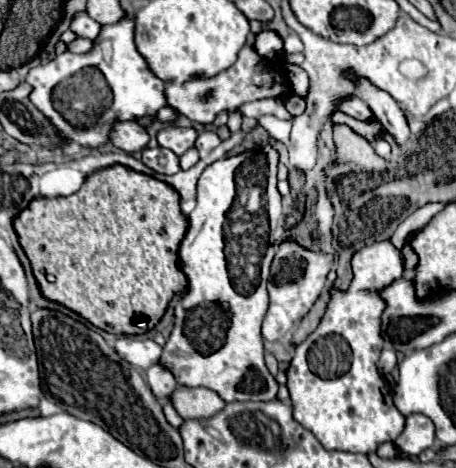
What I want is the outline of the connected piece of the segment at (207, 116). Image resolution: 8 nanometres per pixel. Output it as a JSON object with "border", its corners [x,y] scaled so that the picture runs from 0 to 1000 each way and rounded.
{"border":[[[548,77],[535,103],[522,111],[522,128],[491,154],[465,162],[465,167],[421,167],[404,179],[390,175],[368,175],[360,205],[364,205],[364,226],[386,235],[390,244],[417,252],[421,261],[434,265],[465,265],[482,239],[522,239],[531,222],[579,214],[579,209],[623,209],[640,197],[632,167],[618,145],[610,145],[614,132],[583,132],[579,120],[570,120],[557,103],[557,81]]]}

